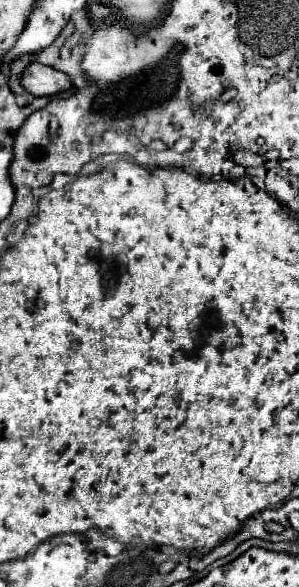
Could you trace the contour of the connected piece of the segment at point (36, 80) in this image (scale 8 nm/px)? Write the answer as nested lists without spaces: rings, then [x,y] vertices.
[[[30,63],[22,77],[22,85],[34,97],[42,97],[42,95],[50,97],[50,95],[68,91],[72,87],[72,79],[66,73],[56,71],[52,67],[46,67],[40,63]]]

